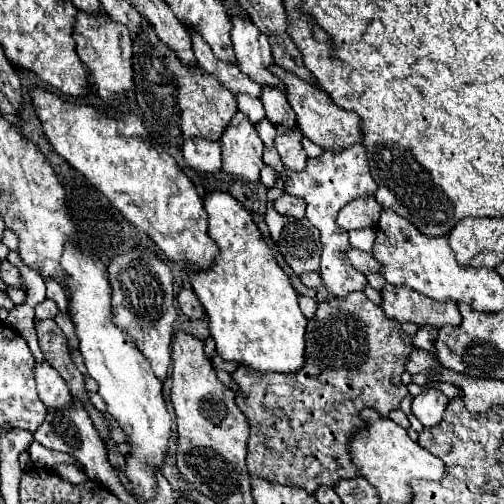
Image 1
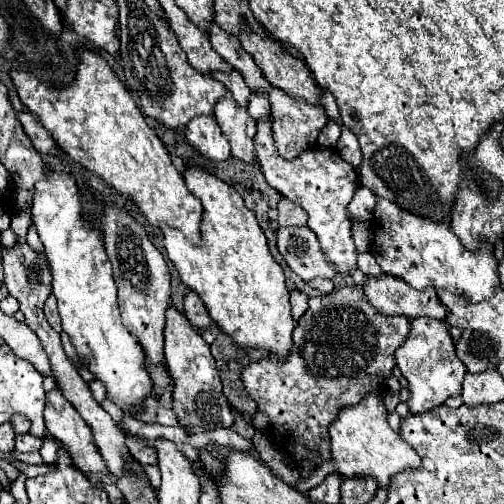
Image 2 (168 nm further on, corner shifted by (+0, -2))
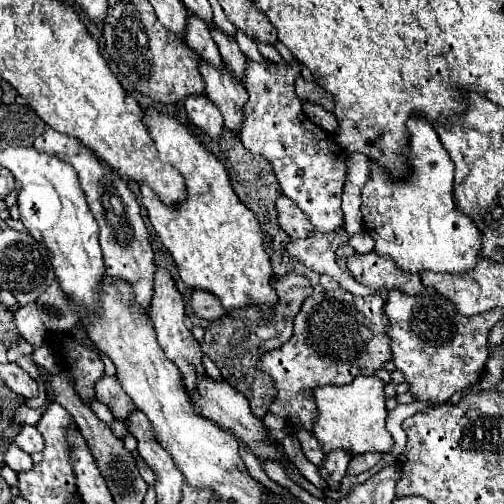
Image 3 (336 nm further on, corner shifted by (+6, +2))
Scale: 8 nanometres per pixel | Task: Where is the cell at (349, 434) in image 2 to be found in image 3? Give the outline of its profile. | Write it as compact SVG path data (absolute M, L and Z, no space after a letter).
M360 376L352 380L348 386L322 386L314 392L314 402L318 414L314 418L314 436L322 444L324 452L332 452L336 448L348 450L352 454L366 452L390 452L394 440L386 430L386 396L384 382L376 376Z

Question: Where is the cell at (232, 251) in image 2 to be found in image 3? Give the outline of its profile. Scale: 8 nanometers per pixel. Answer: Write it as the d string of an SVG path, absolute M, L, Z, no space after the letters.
M146 108L142 122L156 142L162 160L174 164L184 176L186 198L176 208L166 206L150 186L140 184L140 200L148 210L148 220L170 250L182 282L190 288L212 292L228 312L248 304L262 304L264 312L268 312L270 304L276 302L276 292L270 286L272 266L264 252L262 230L254 214L234 194L224 164L176 116Z

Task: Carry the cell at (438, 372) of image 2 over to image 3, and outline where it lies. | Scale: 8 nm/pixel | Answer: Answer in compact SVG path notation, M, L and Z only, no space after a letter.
M398 290L388 292L384 314L390 320L386 332L392 346L392 360L412 384L410 392L416 400L434 400L440 404L480 380L488 360L488 334L502 320L500 308L468 318L458 314L456 306L440 294L410 296Z

